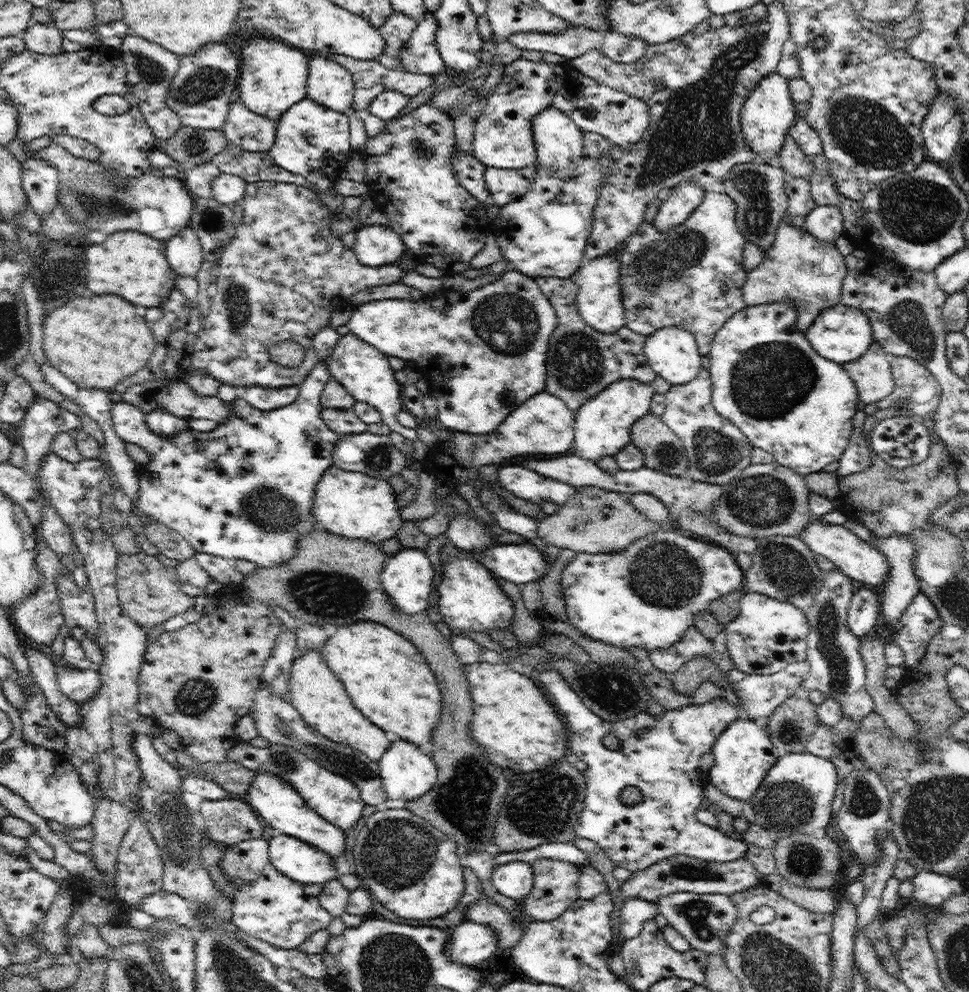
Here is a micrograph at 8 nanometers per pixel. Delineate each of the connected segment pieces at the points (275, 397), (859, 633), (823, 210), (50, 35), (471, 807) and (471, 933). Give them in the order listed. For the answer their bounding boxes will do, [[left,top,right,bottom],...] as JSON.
[[241,386,300,411],[848,588,880,637],[803,205,845,243],[22,22,64,55],[235,530,510,851],[444,921,498,967]]

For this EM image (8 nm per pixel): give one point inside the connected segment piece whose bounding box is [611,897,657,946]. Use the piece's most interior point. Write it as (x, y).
(635, 912)

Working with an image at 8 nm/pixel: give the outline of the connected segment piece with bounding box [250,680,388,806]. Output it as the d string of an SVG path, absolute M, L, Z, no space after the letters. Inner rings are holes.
M262 680L260 688L254 696L254 704L250 708L250 714L254 719L258 736L264 737L273 745L288 745L304 753L308 758L318 761L326 770L331 770L333 774L350 780L358 789L363 802L369 806L388 800L384 791L378 762L372 760L367 754L360 752L352 746L334 742L322 736L316 728L312 728L301 716L298 710L292 706L290 700L280 694L272 692L270 683Z

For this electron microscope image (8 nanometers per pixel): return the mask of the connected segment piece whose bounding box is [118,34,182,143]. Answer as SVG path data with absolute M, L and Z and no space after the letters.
M134 34L126 35L118 50L122 61L126 64L126 80L130 86L130 92L135 97L144 120L152 130L155 142L160 143L164 139L170 139L182 126L180 115L166 104L170 84L180 66L179 56L156 42L148 42L148 39Z

